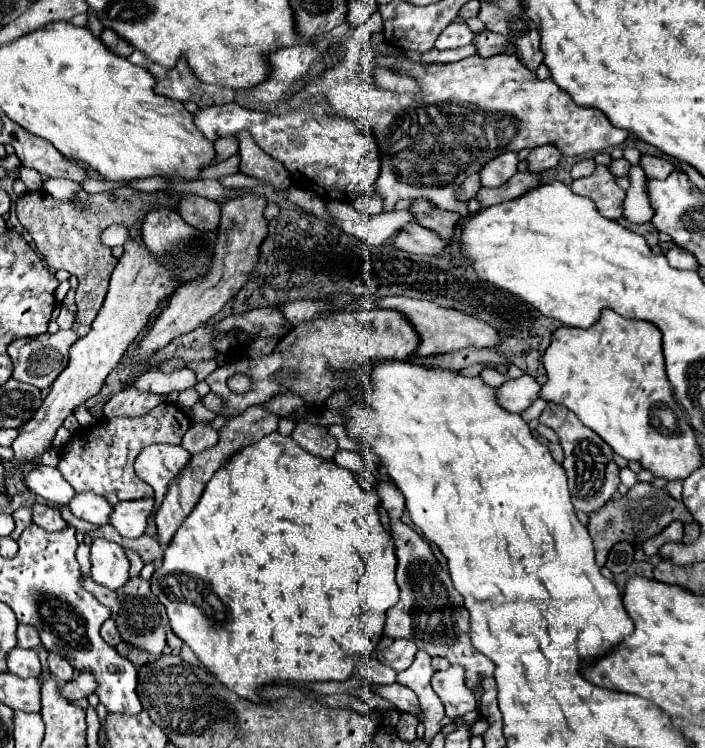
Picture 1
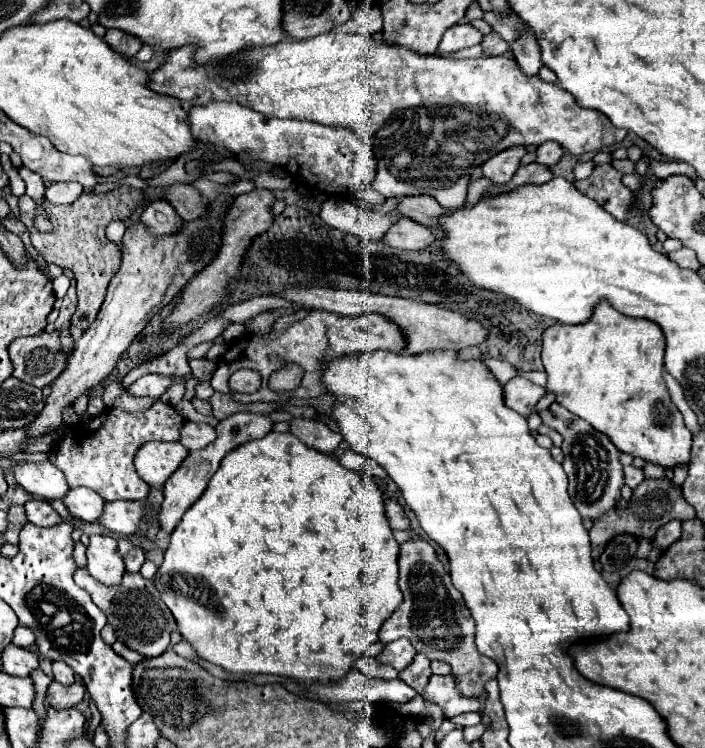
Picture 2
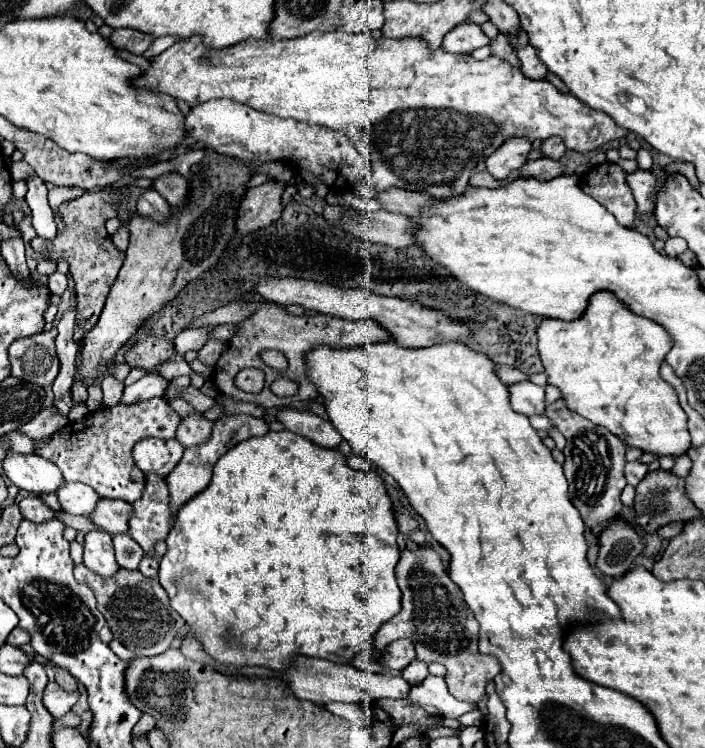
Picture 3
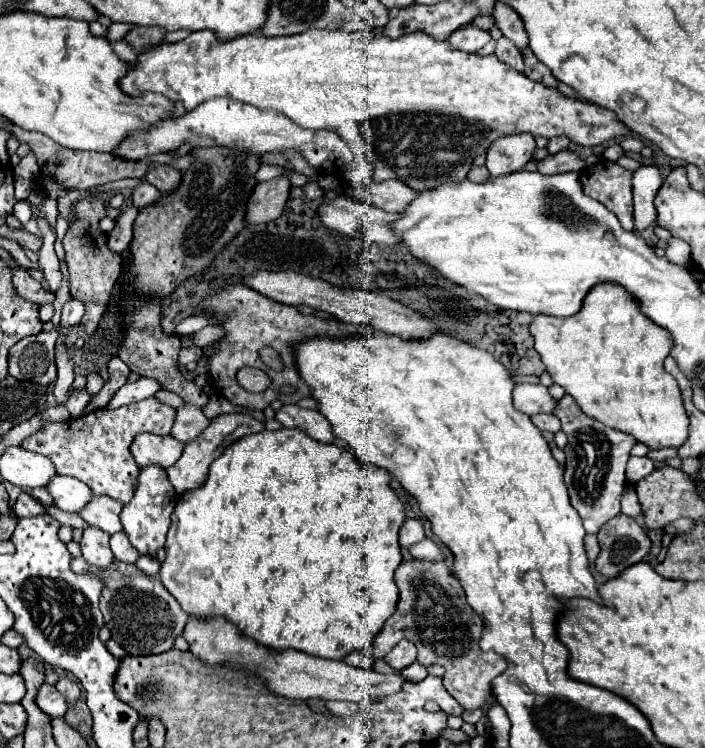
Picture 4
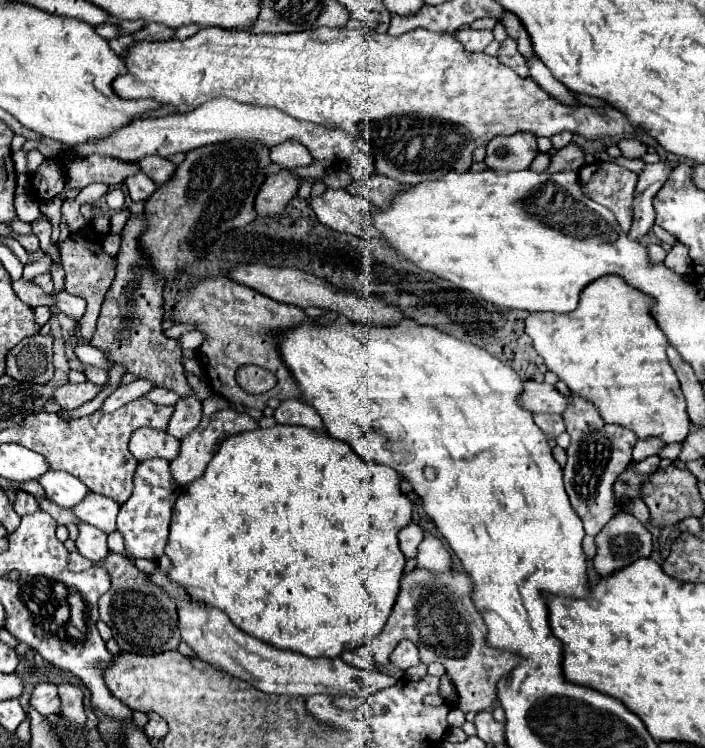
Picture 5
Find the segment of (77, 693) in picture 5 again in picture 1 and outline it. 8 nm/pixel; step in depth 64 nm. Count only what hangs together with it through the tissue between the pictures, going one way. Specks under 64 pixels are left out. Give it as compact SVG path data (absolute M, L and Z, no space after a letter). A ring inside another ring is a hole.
M54 652L48 656L48 666L50 666L52 676L54 676L56 680L60 680L60 682L68 682L68 680L72 680L72 676L74 676L74 670L72 670L72 666L68 664L68 660L64 660L64 656L56 656Z

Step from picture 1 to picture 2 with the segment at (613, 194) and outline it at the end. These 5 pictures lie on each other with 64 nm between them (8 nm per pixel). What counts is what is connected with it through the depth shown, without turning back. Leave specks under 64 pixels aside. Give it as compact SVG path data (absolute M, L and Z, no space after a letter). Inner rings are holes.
M600 164L594 168L592 176L574 180L574 186L580 188L584 196L594 198L616 220L624 222L632 206L632 192L620 180L622 172L618 172L612 164Z

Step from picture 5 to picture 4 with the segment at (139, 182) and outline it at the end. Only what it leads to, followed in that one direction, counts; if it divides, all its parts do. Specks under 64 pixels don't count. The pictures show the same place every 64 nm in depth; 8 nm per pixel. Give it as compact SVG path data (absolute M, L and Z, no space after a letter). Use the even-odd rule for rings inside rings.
M142 182L142 184L136 186L134 192L132 192L132 200L134 200L134 206L136 206L138 210L148 208L148 206L154 206L154 204L160 200L160 196L162 196L162 194L160 194L156 188L152 188L148 182Z

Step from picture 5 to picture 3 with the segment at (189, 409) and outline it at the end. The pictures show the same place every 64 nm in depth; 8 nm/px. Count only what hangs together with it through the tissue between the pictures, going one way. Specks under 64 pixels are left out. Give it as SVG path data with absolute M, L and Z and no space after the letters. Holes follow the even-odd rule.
M186 416L180 422L180 428L176 432L176 440L184 444L186 448L200 446L210 440L212 434L212 422L206 420L204 416Z

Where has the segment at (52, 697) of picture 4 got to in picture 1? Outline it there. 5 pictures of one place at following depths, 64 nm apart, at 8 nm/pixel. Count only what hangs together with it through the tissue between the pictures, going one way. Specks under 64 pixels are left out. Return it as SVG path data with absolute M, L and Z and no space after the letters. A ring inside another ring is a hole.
M80 672L74 680L66 682L60 690L62 690L62 696L70 702L78 702L82 698L88 698L90 694L94 694L98 688L98 682L94 678L92 672Z

